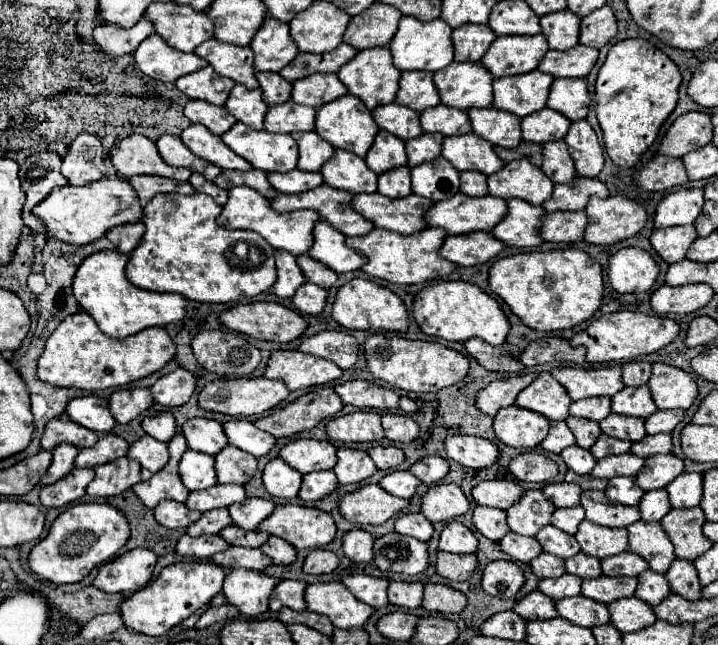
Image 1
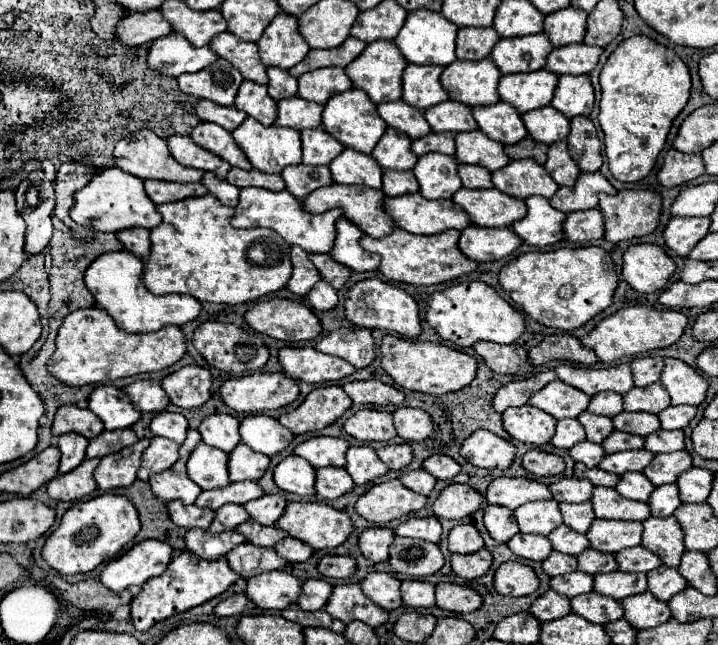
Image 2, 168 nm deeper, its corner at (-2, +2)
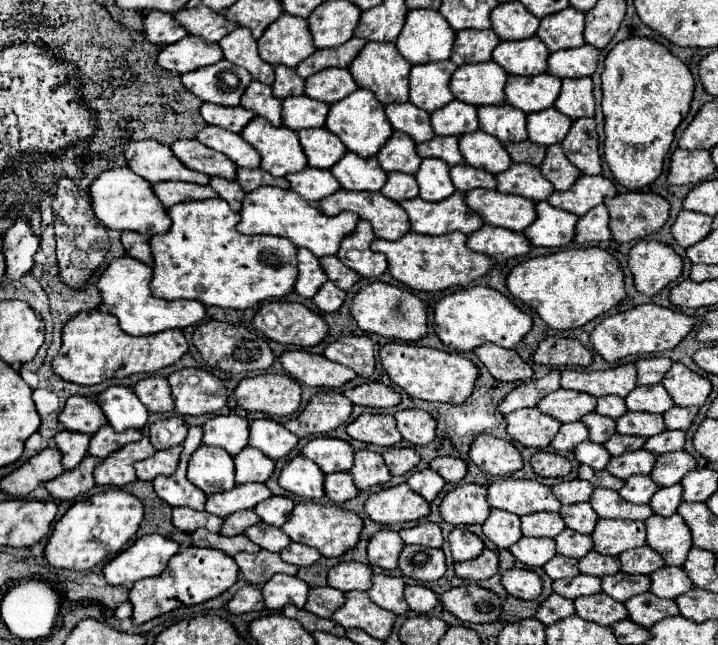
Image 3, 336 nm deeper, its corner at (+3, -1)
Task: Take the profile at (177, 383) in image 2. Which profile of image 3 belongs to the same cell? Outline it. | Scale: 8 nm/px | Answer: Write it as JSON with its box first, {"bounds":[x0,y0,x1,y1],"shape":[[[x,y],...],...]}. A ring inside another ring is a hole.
{"bounds":[168,369,226,415],"shape":[[[180,369],[168,375],[178,415],[216,413],[226,405],[226,387],[204,369]]]}

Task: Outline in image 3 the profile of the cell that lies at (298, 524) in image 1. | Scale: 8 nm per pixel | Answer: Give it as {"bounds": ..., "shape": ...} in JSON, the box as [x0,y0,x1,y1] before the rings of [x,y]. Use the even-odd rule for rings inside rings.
{"bounds":[280,503,362,557],"shape":[[[298,503],[290,515],[290,519],[280,527],[292,541],[304,543],[308,547],[314,547],[324,557],[340,557],[344,551],[352,549],[358,541],[358,535],[362,531],[362,519],[346,509],[334,507],[334,505],[320,505],[320,503]]]}

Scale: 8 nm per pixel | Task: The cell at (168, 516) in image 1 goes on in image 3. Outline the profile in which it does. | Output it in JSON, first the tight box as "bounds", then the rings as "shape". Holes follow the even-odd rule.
{"bounds":[172,507,222,533],"shape":[[[176,507],[172,509],[172,523],[180,529],[180,531],[194,531],[198,527],[204,527],[208,531],[218,533],[222,527],[222,519],[218,515],[210,515],[206,511],[194,511],[188,507]]]}

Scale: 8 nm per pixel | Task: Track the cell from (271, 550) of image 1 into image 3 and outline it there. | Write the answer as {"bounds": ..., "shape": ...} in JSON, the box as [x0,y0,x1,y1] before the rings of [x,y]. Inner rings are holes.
{"bounds":[280,543,320,567],"shape":[[[290,543],[286,549],[280,551],[280,557],[296,567],[308,567],[320,559],[320,553],[308,545],[300,543]]]}

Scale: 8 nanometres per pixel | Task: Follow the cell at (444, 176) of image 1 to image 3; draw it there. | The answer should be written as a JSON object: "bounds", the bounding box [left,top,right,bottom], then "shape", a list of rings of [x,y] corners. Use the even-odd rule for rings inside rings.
{"bounds":[414,159,456,201],"shape":[[[422,159],[422,165],[414,175],[420,187],[420,197],[426,201],[442,201],[450,197],[456,187],[452,185],[448,171],[450,167],[442,159]]]}

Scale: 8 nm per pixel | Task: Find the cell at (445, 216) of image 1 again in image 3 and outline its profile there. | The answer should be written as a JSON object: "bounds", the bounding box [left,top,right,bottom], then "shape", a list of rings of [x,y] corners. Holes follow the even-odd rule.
{"bounds":[464,189,536,231],"shape":[[[472,189],[464,193],[464,201],[476,215],[484,219],[484,223],[510,231],[524,231],[536,219],[534,201],[526,197],[488,189]]]}

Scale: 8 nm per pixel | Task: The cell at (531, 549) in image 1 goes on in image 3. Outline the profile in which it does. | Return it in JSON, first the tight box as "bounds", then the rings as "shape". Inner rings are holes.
{"bounds":[510,537,556,567],"shape":[[[522,537],[510,547],[510,553],[526,563],[528,567],[542,567],[556,555],[554,539],[536,539],[536,537]]]}

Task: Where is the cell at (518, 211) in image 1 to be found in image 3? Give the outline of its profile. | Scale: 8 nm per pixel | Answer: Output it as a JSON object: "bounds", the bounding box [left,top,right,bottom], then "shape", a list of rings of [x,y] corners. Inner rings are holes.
{"bounds":[522,201,578,247],"shape":[[[546,201],[536,203],[536,221],[522,233],[534,247],[564,247],[574,239],[578,217],[552,207]]]}

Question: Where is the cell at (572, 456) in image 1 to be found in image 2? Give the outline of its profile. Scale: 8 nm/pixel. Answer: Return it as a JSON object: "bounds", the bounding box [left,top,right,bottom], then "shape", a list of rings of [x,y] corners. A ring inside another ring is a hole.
{"bounds":[569,440,605,468],"shape":[[[583,440],[583,442],[575,444],[569,450],[569,454],[575,462],[583,462],[587,468],[593,468],[593,466],[599,466],[599,462],[603,460],[605,450],[601,448],[601,444],[593,444],[589,440]]]}

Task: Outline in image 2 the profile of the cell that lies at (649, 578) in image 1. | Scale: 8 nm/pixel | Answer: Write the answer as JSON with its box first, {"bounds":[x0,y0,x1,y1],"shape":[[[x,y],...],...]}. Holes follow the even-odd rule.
{"bounds":[649,566,687,600],"shape":[[[659,566],[651,570],[649,574],[649,592],[659,598],[659,600],[671,600],[677,592],[687,588],[687,580],[679,576],[679,570],[669,568],[669,566]]]}

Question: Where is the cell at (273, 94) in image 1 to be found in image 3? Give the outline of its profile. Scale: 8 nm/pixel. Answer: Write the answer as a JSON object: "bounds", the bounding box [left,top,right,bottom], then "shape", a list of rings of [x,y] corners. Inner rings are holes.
{"bounds":[272,65,304,99],"shape":[[[278,65],[278,67],[274,67],[274,73],[276,73],[276,81],[272,85],[274,97],[286,99],[290,95],[302,95],[304,93],[304,79],[298,77],[294,69]]]}

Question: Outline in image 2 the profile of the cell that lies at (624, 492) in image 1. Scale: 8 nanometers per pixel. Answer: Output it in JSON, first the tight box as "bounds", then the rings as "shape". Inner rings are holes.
{"bounds":[615,472,655,502],"shape":[[[627,472],[621,476],[621,482],[615,486],[615,490],[629,500],[647,502],[655,486],[649,480],[645,480],[643,472]]]}

